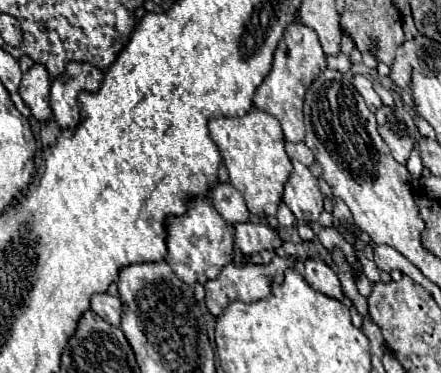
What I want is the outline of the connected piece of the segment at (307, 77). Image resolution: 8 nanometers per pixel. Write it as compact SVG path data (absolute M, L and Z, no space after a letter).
M299 21L289 25L285 35L279 41L279 47L275 51L273 69L263 79L263 83L257 87L253 105L275 119L279 119L285 139L291 143L299 143L305 139L305 127L303 127L303 97L307 91L307 85L315 81L315 77L325 69L325 53L321 51L319 39L313 29L301 25Z

